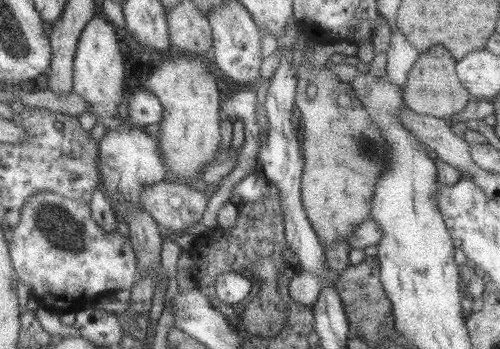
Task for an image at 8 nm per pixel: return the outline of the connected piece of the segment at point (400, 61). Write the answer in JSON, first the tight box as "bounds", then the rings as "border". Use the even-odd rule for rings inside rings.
{"bounds":[382,31,417,90],"border":[[[395,31],[389,38],[388,48],[382,59],[386,62],[385,76],[387,76],[387,80],[402,90],[407,81],[409,67],[417,59],[417,49],[411,43],[407,43],[403,33]]]}

